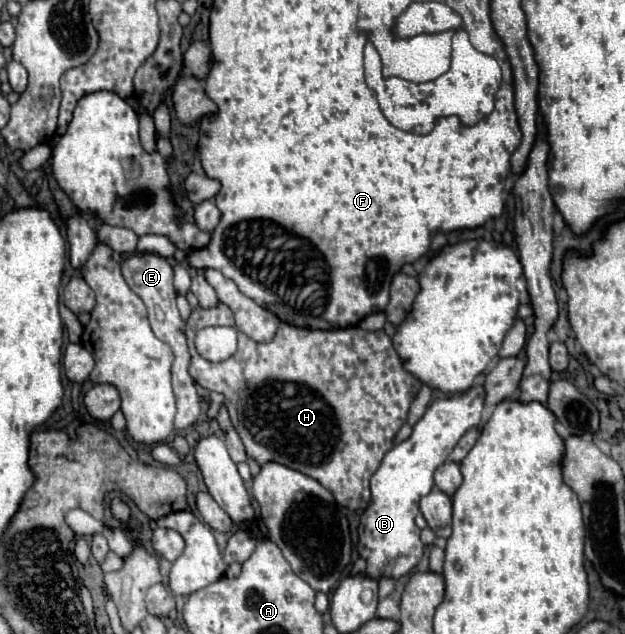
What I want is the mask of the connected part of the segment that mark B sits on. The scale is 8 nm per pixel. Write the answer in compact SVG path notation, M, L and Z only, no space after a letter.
M476 382L468 392L460 396L434 400L422 420L414 426L412 436L404 442L394 444L392 450L384 456L380 468L370 480L372 504L362 514L358 526L358 552L368 562L366 574L370 578L390 576L392 580L398 580L400 576L408 574L422 558L424 544L420 542L420 528L414 524L418 502L432 490L434 470L446 462L458 440L470 428L478 428L482 424L484 396L486 392L482 382Z

